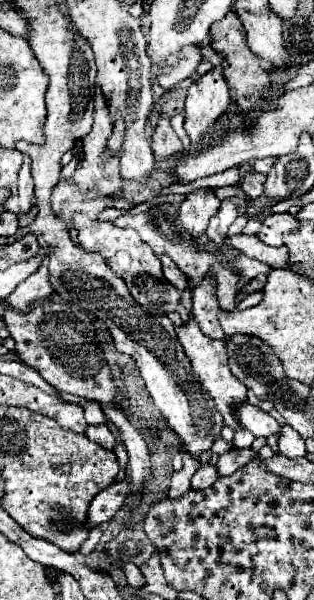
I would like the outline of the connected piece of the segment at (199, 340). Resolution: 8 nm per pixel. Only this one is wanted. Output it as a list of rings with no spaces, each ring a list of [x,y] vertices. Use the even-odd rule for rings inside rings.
[[[190,315],[190,319],[176,327],[176,335],[178,335],[178,341],[182,343],[190,363],[192,363],[192,369],[196,371],[196,375],[200,377],[202,381],[202,387],[214,397],[214,403],[216,407],[220,407],[220,413],[224,415],[224,425],[232,427],[232,429],[240,429],[240,423],[236,423],[236,419],[232,419],[232,411],[228,411],[228,403],[232,403],[232,399],[246,399],[246,387],[232,375],[230,367],[228,367],[228,353],[226,353],[226,341],[224,339],[210,339],[206,337],[194,315]]]

